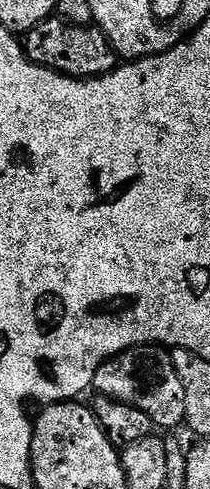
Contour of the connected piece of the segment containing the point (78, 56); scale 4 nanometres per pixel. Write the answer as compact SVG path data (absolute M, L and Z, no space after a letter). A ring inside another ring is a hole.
M49 18L31 28L23 37L22 47L38 66L73 76L75 80L104 76L118 67L117 54L104 32L95 26L73 24L63 18Z

